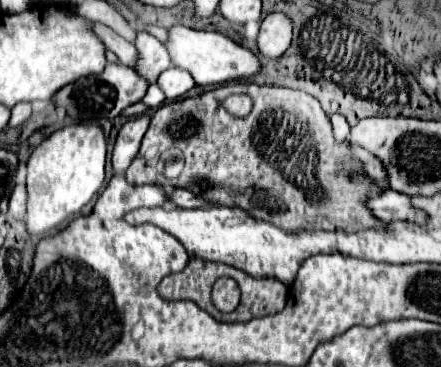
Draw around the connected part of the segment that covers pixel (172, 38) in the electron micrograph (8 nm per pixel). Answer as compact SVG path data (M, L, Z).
M175 24L167 30L167 40L165 46L169 50L171 56L171 66L181 68L185 72L191 74L191 78L195 80L195 84L199 86L207 86L207 84L225 84L237 78L245 78L245 76L253 76L259 70L259 58L235 44L231 38L219 34L219 32L201 32L201 30L193 30L181 24Z

